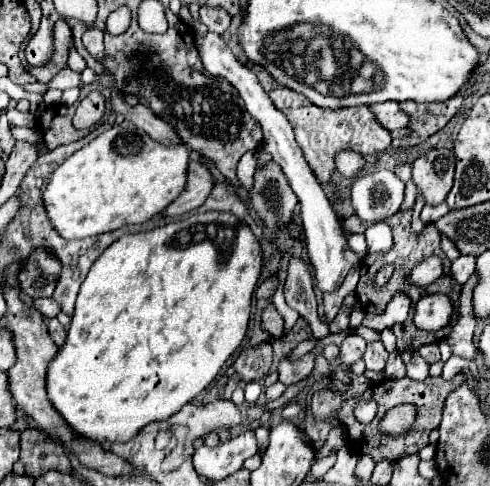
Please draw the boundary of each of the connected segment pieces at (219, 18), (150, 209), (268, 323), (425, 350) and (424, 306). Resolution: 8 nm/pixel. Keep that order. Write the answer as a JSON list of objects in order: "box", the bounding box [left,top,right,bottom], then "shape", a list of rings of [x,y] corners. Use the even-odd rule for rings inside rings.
[{"box":[200,6,230,34],"shape":[[[202,6],[200,8],[200,20],[208,26],[208,30],[212,30],[216,34],[224,34],[230,26],[230,16],[226,16],[226,12],[222,8]]]},{"box":[44,122,190,238],"shape":[[[132,122],[112,126],[64,160],[44,190],[44,206],[62,238],[88,238],[128,224],[142,224],[172,204],[186,186],[190,148],[158,144]]]},{"box":[262,304,284,338],"shape":[[[272,304],[264,308],[262,326],[264,326],[264,330],[266,330],[272,338],[282,338],[282,334],[284,334],[284,320],[282,320],[282,316],[278,314],[278,310],[276,310]]]},{"box":[417,343,441,364],"shape":[[[438,343],[426,344],[417,349],[417,352],[425,358],[425,360],[432,364],[441,359]]]},{"box":[414,294,452,330],"shape":[[[426,294],[414,306],[414,324],[422,330],[438,330],[452,318],[452,302],[444,294]]]}]

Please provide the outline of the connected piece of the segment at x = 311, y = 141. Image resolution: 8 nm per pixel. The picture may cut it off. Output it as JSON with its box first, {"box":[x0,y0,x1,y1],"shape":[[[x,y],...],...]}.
{"box":[270,86,392,204],"shape":[[[278,86],[270,92],[270,98],[274,102],[274,106],[284,112],[284,116],[290,120],[294,134],[296,134],[296,142],[304,152],[306,162],[310,164],[316,180],[322,186],[328,186],[332,190],[332,194],[338,194],[336,200],[332,200],[332,204],[340,202],[340,186],[334,184],[334,174],[338,174],[336,164],[334,164],[334,156],[342,150],[354,150],[358,154],[378,154],[384,152],[392,142],[390,130],[382,128],[382,124],[378,124],[374,112],[370,106],[348,106],[348,108],[318,108],[314,104],[310,104],[310,100],[306,100],[306,96],[286,88],[286,86]]]}

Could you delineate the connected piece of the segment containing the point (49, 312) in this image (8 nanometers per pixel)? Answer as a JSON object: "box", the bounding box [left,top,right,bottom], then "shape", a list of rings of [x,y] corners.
{"box":[34,298,60,318],"shape":[[[52,298],[34,300],[34,308],[38,308],[38,312],[42,312],[42,316],[46,316],[46,318],[54,318],[60,312],[58,302],[54,302]]]}

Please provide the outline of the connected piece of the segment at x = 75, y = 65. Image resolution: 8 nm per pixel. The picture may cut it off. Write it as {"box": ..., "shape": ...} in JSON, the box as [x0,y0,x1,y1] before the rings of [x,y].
{"box":[68,40,86,72],"shape":[[[70,40],[68,66],[72,66],[72,70],[76,70],[76,72],[82,72],[82,70],[86,68],[86,62],[84,62],[84,58],[82,58],[82,56],[78,54],[78,50],[76,50],[76,44],[74,44],[74,40]]]}

